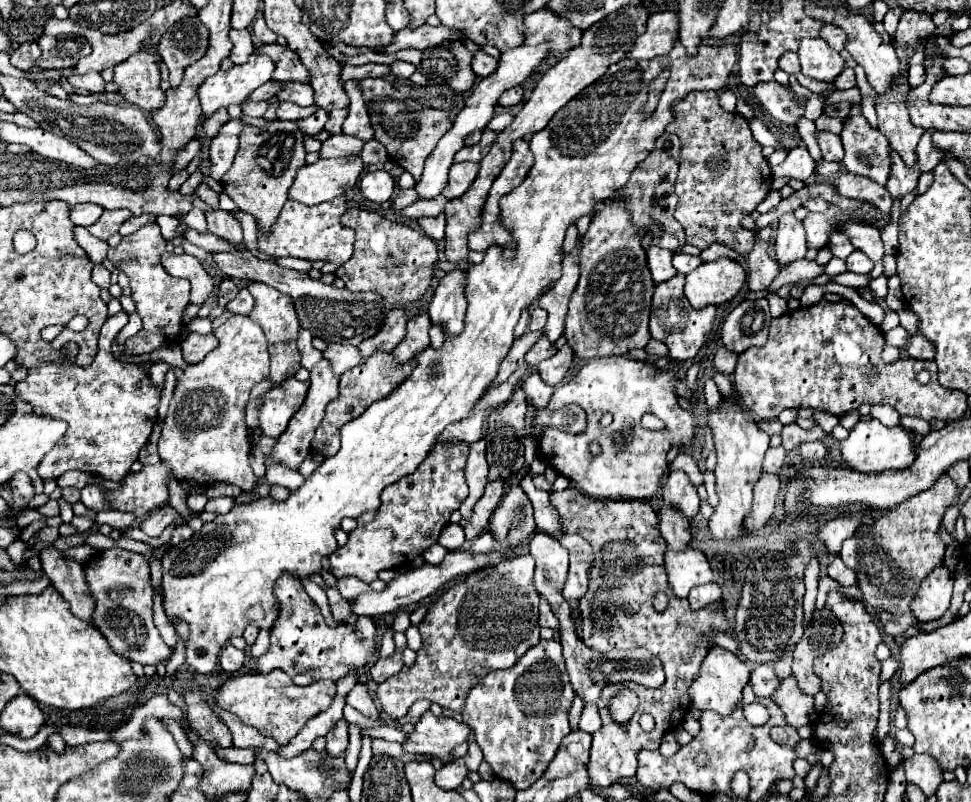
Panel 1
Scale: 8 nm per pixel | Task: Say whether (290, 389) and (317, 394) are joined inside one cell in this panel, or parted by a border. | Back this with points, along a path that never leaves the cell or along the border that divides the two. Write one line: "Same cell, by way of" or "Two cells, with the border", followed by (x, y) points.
Two cells, with the border (276, 440), (282, 436), (282, 433), (287, 429), (290, 419), (304, 404), (311, 385), (310, 381)

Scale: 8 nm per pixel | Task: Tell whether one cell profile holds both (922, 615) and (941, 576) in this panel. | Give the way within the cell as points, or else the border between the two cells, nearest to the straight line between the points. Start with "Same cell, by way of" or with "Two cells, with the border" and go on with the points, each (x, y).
Same cell, by way of (936, 594)

